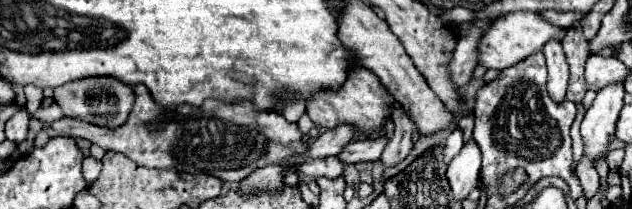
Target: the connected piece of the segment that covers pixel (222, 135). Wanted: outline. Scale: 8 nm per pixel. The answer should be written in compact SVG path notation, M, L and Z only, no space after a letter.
M136 85L134 93L134 109L128 121L118 129L96 127L70 117L62 117L50 123L50 129L54 135L88 139L90 143L100 145L104 151L124 153L144 167L206 173L222 181L242 181L254 169L284 161L290 155L306 151L308 147L306 143L302 143L302 133L298 131L296 123L288 123L274 111L258 113L248 101L222 103L208 99L202 107L160 107L158 103L154 103L150 91L144 85Z

